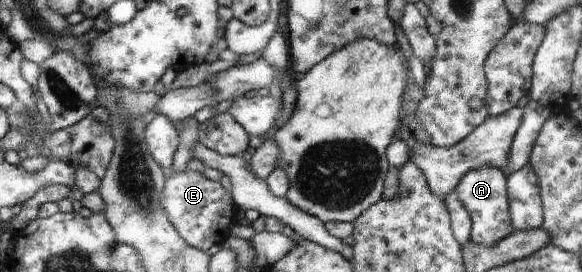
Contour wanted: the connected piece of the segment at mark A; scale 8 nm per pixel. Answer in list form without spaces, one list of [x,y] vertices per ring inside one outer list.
[[[484,166],[471,169],[455,187],[459,201],[469,211],[473,222],[470,241],[481,247],[493,247],[499,241],[506,240],[515,231],[511,225],[509,188],[506,185],[506,173],[495,167]]]

